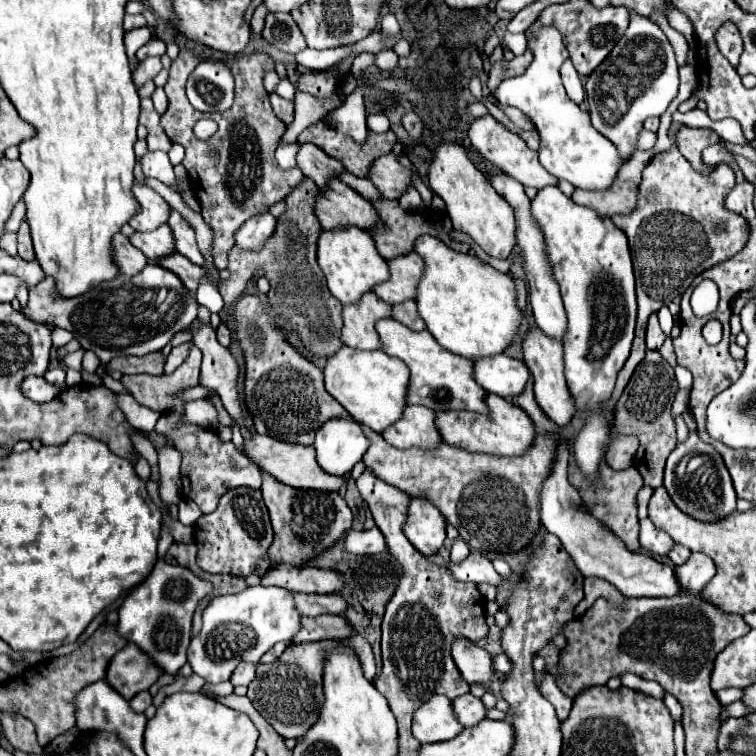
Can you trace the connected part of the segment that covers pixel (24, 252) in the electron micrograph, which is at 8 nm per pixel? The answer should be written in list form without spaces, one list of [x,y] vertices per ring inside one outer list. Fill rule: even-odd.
[[[22,221],[20,229],[18,229],[18,255],[26,261],[34,259],[34,247],[32,247],[32,237],[30,237],[30,229],[28,223]]]

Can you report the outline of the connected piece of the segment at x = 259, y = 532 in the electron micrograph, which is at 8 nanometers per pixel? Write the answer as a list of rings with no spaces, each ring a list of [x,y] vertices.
[[[248,487],[230,489],[224,497],[220,497],[214,513],[202,515],[196,521],[194,539],[198,545],[198,565],[204,571],[238,577],[246,577],[250,573],[264,575],[270,567],[268,547],[272,545],[274,531],[260,491],[252,491]]]

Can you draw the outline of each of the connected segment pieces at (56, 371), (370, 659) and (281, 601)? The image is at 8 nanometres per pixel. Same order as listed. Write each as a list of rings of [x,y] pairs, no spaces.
[[[62,367],[48,369],[48,371],[46,371],[46,375],[44,375],[44,379],[46,379],[48,383],[56,383],[56,385],[60,385],[62,389],[66,387],[66,383],[64,383],[64,369],[62,369]]]
[[[354,635],[354,637],[350,639],[350,643],[352,643],[356,655],[360,657],[360,663],[362,663],[362,667],[364,667],[364,675],[372,681],[374,675],[376,675],[376,665],[374,665],[374,655],[372,655],[370,643],[368,643],[364,637],[360,637],[360,635]]]
[[[248,587],[232,595],[216,595],[202,613],[202,631],[188,645],[188,663],[206,683],[228,681],[240,661],[252,665],[278,641],[290,641],[300,629],[300,613],[294,607],[292,593],[282,587]]]

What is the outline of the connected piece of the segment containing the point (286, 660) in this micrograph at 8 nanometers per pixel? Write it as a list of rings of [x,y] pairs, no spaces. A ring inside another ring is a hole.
[[[332,641],[288,645],[276,663],[260,663],[256,667],[256,679],[248,685],[248,699],[260,711],[260,715],[276,729],[282,737],[302,737],[318,719],[322,693],[322,663],[324,649],[332,647]]]

